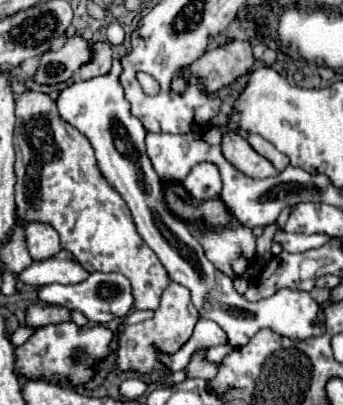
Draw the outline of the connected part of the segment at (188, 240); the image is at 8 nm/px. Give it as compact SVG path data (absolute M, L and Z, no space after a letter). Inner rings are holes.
M113 60L109 74L69 84L59 92L57 108L65 122L73 124L89 138L103 176L127 202L137 232L159 256L171 282L177 282L191 292L191 302L197 308L199 316L217 322L225 330L229 344L235 348L245 346L261 328L269 328L279 336L297 340L321 336L321 332L325 332L325 326L317 322L319 304L307 292L293 292L289 288L283 288L281 292L275 292L273 296L257 302L245 300L245 296L237 294L237 290L233 288L233 280L207 260L199 240L189 232L187 224L177 220L165 208L161 196L161 180L157 172L153 172L149 156L145 154L147 130L129 112L129 102L123 96L119 74L121 64L119 60Z

